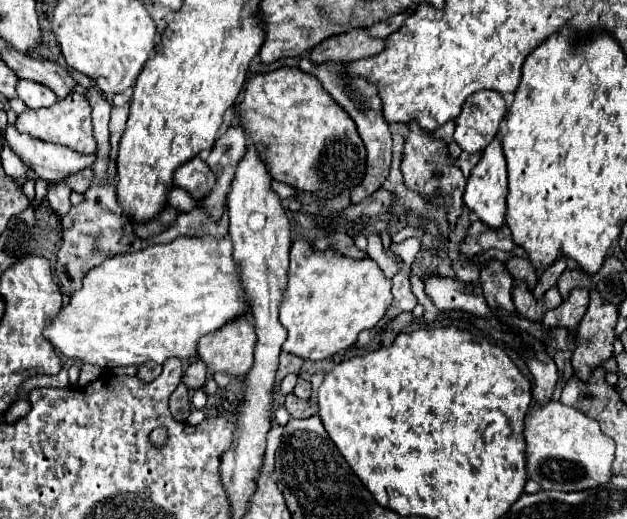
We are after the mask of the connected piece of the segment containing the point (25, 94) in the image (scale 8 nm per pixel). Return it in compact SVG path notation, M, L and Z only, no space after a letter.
M31 80L17 82L17 96L25 102L27 108L43 108L57 102L57 94L51 88L45 88L43 84Z

